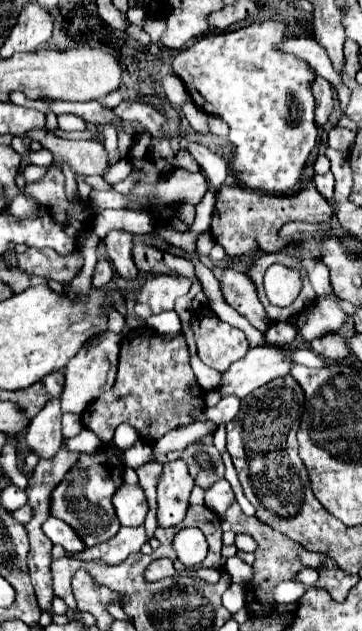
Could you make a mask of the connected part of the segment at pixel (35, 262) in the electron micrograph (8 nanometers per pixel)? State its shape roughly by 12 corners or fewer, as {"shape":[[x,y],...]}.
{"shape":[[53,249],[17,255],[21,271],[71,283],[81,253],[63,257]]}

